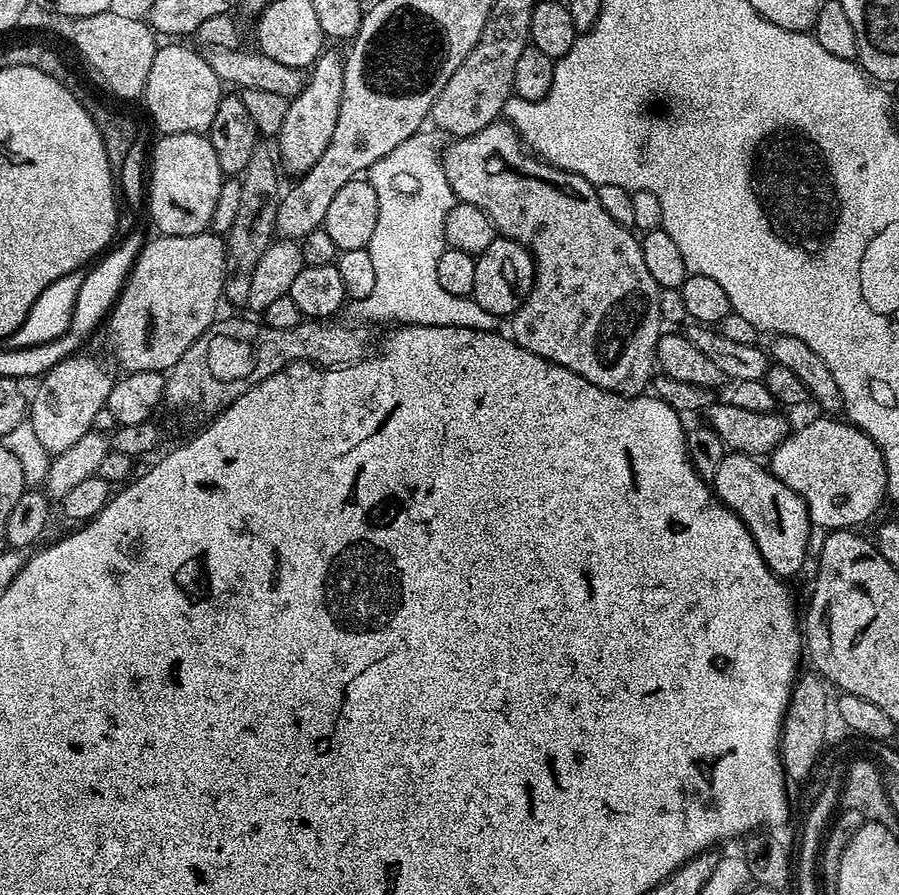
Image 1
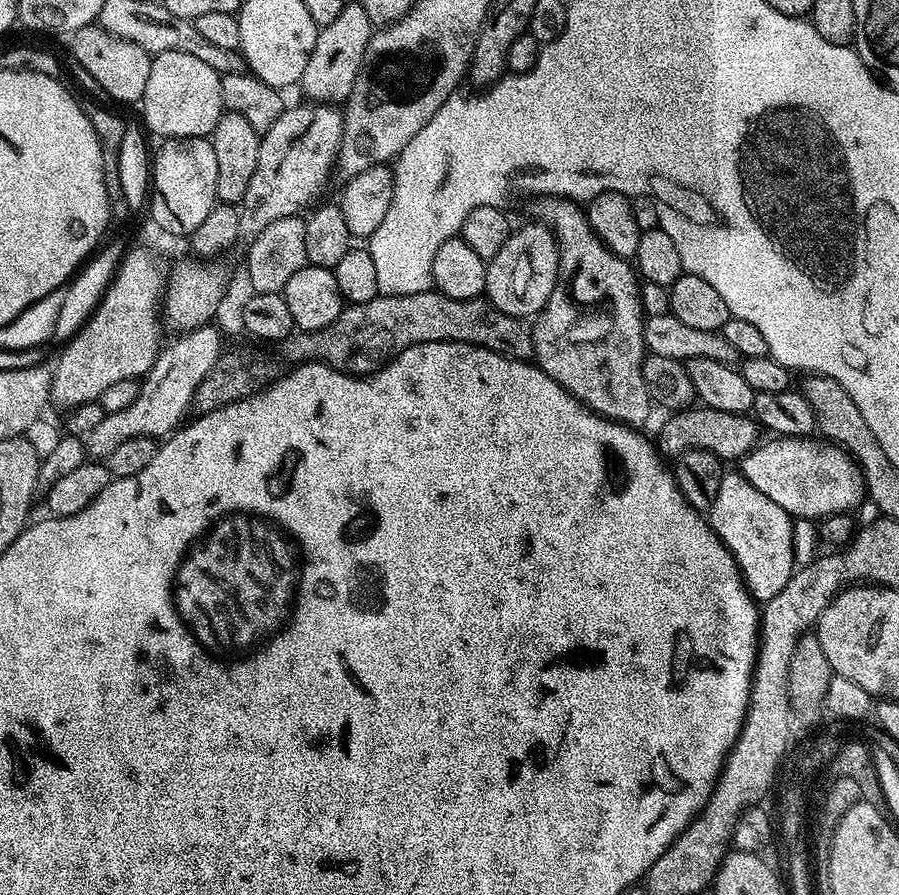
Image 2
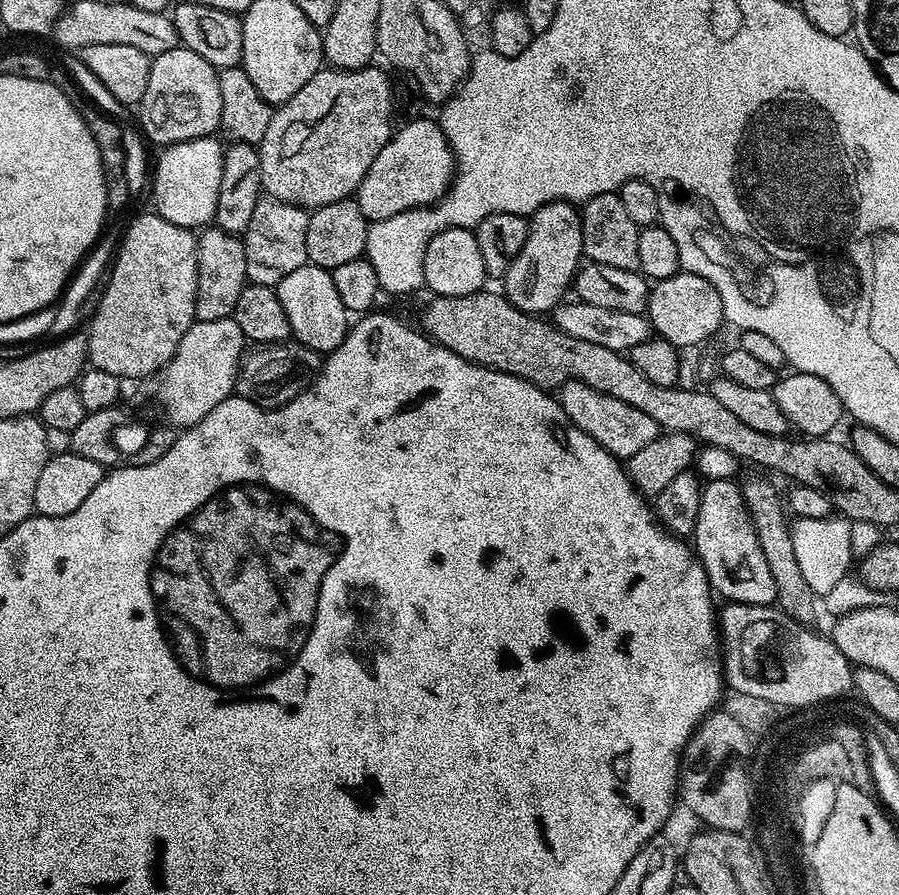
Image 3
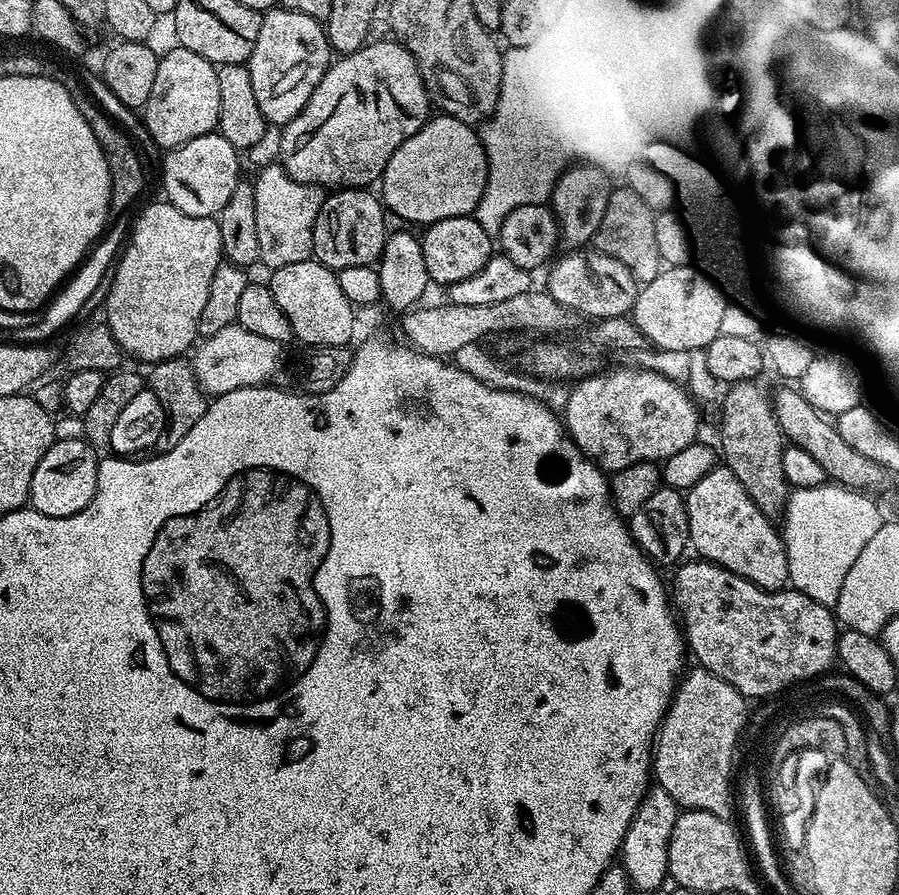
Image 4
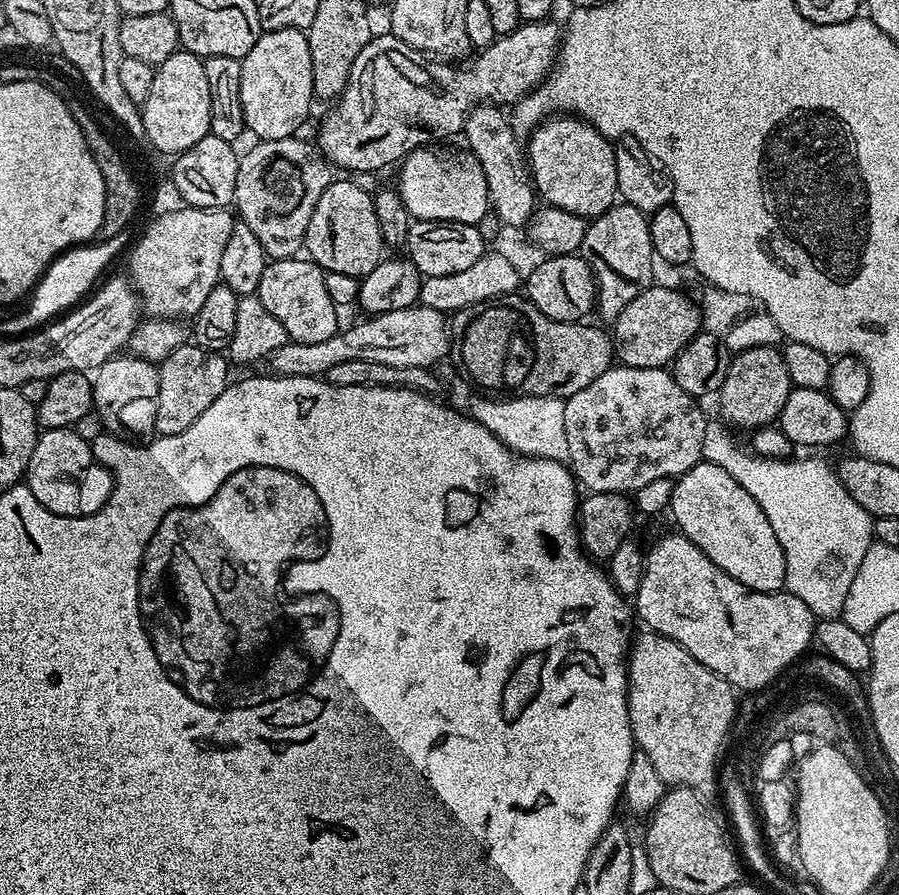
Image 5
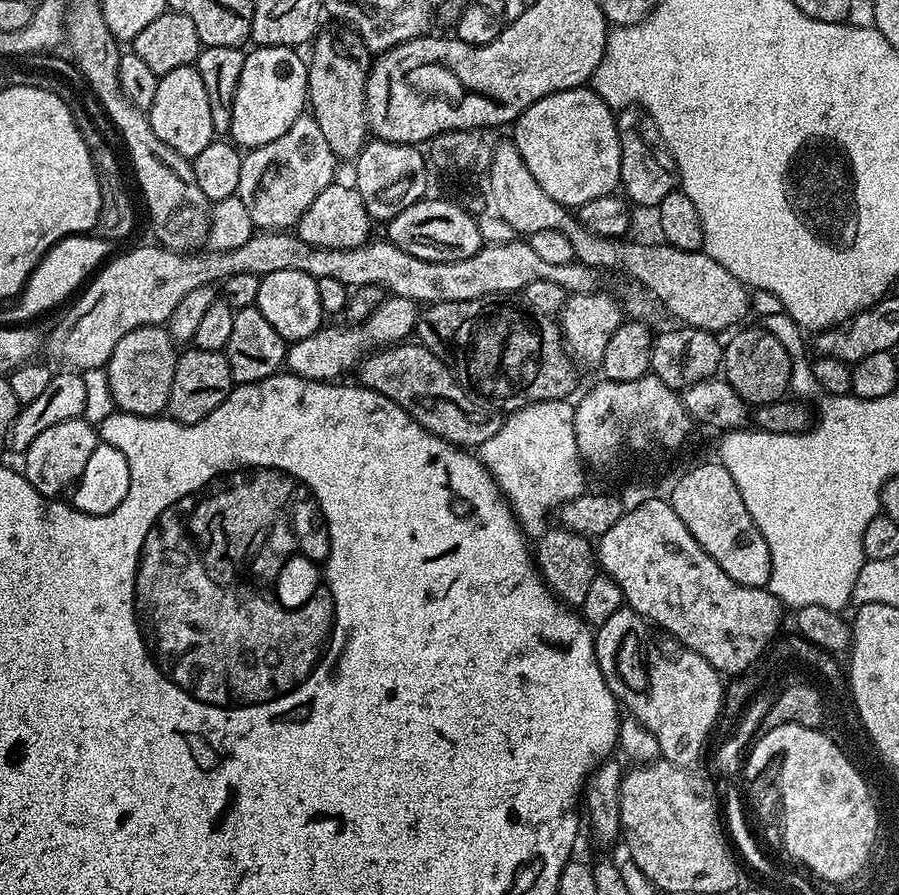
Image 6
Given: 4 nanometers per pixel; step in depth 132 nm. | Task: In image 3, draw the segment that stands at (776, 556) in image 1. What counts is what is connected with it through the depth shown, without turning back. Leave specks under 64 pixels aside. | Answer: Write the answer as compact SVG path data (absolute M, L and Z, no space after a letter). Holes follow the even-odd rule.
M735 479L709 480L703 485L694 533L694 551L706 570L713 593L720 595L721 592L725 601L736 604L775 605L774 577L770 574L770 566L766 566L766 557L758 544L758 534L744 505L741 485L736 483Z

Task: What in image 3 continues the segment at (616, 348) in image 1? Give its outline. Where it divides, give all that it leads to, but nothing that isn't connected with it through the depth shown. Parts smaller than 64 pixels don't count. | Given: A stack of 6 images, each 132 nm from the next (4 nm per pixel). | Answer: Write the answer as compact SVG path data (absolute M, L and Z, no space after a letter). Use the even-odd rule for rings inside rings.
M569 380L559 389L558 399L572 424L590 434L590 438L594 438L594 442L601 444L611 456L627 458L638 454L646 442L654 442L654 438L661 435L660 425L656 424L654 418L650 418L650 414L610 394L594 390L581 380Z

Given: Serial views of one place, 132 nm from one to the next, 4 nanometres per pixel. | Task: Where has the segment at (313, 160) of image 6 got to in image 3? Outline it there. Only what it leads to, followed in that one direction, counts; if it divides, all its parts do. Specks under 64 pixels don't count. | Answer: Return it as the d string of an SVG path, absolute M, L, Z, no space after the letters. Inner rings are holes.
M261 198L258 206L254 206L254 218L250 218L250 226L242 234L251 283L275 286L290 270L309 263L306 254L308 217L309 213L299 204L289 204L286 200Z

